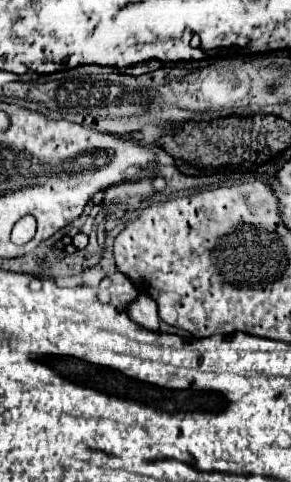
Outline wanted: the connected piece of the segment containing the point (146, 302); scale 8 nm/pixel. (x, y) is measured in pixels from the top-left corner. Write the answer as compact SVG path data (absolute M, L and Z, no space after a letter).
M144 293L132 301L132 305L128 305L128 315L132 315L132 319L150 329L150 331L158 331L158 325L160 325L160 317L158 317L158 305L152 297L146 297Z

